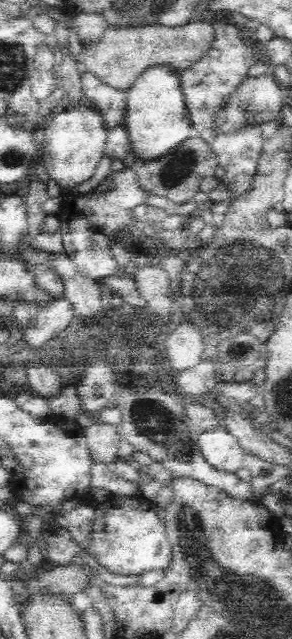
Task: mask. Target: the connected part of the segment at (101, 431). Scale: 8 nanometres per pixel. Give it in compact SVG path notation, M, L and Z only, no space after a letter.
M99 421L92 426L84 427L85 439L92 460L96 462L114 462L118 458L118 447L122 436L118 427Z

